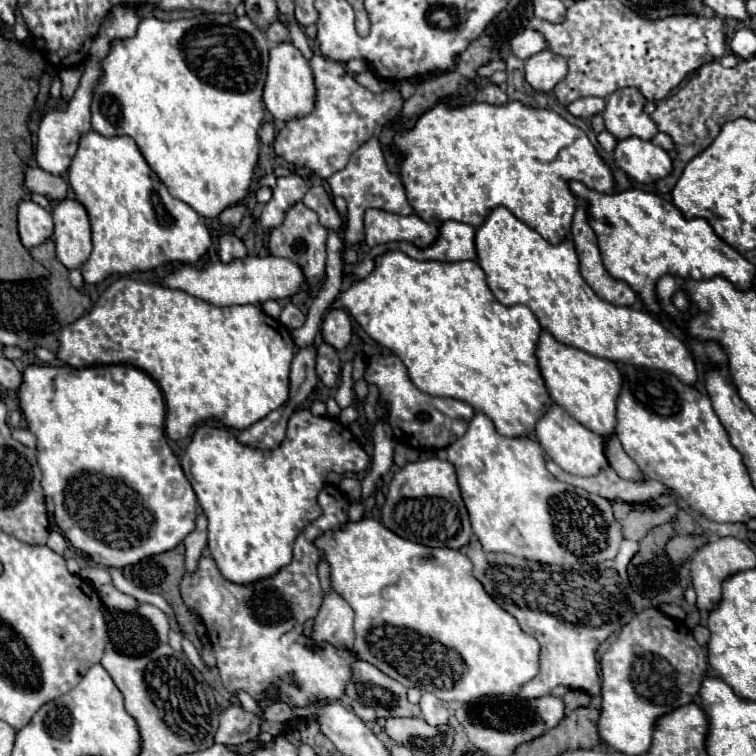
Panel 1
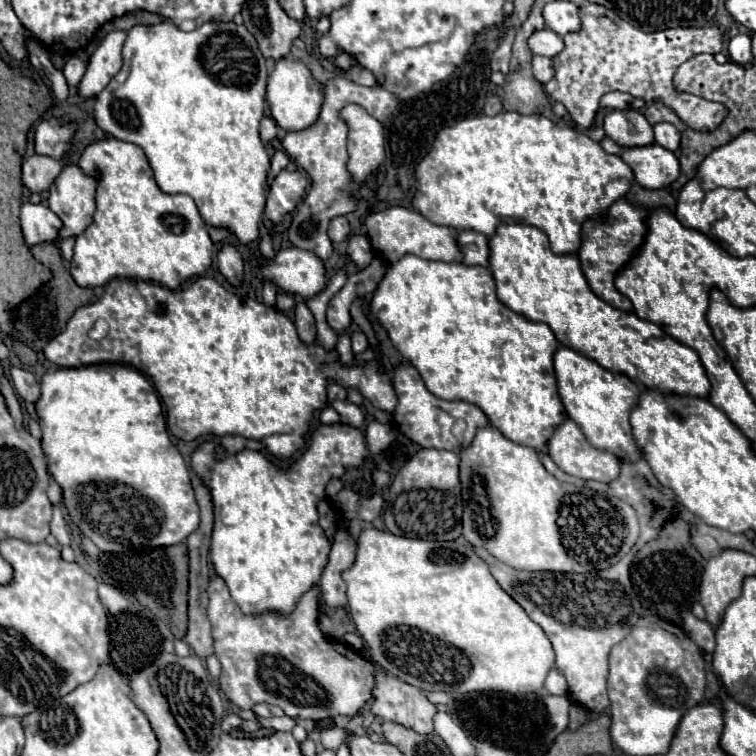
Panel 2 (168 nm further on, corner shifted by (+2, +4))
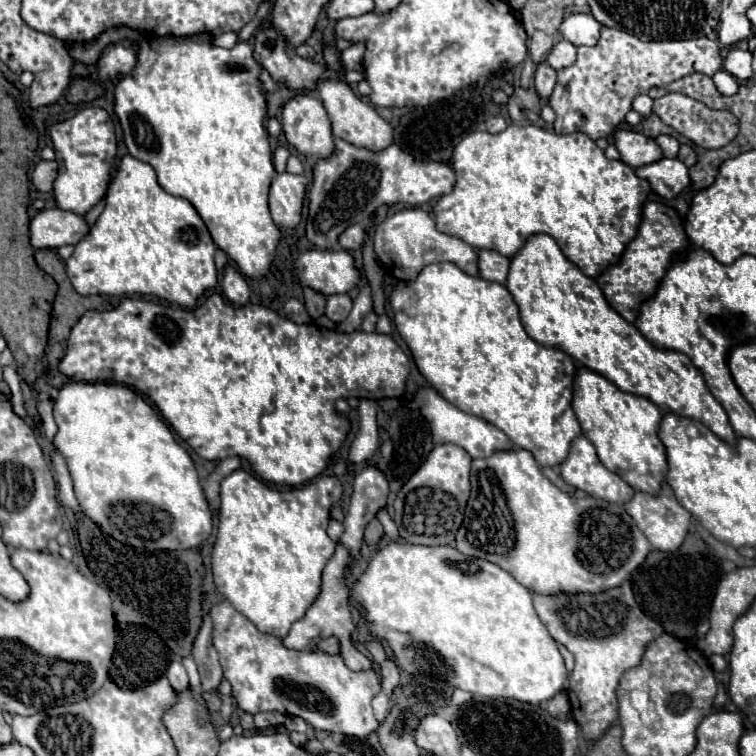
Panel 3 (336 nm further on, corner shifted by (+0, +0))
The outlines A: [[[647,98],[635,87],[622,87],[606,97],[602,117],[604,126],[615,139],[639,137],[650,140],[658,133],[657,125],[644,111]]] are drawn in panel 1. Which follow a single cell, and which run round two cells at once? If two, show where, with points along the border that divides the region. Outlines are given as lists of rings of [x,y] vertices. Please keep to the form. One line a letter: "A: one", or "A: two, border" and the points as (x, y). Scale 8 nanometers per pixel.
A: one

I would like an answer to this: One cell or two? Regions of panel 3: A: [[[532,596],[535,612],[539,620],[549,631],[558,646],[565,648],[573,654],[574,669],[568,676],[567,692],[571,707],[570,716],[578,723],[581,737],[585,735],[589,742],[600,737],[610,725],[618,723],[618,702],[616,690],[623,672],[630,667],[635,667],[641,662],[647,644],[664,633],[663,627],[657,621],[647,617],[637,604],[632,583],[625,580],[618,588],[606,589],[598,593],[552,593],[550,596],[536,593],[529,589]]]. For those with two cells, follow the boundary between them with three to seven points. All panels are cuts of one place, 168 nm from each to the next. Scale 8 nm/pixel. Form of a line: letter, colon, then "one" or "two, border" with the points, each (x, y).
A: one

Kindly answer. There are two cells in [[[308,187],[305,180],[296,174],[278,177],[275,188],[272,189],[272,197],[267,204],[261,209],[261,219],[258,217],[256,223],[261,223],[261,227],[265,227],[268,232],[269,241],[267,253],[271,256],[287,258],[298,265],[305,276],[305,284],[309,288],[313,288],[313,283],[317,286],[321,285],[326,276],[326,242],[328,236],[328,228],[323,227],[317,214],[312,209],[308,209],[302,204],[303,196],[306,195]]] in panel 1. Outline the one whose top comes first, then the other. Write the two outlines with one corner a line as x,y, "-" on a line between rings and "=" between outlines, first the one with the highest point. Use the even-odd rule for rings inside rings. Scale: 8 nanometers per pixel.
296,174
278,177
275,188
272,189
272,197
267,204
261,209
261,219
258,217
256,223
261,223
261,227
265,227
265,232
274,229
283,223
286,213
293,208
298,202
302,202
303,196
306,195
308,187
305,180
=
298,202
286,213
283,223
269,230
267,235
269,235
269,241
266,240
267,253
270,253
271,256
287,258
298,265
305,276
307,287
315,287
312,286
313,283
317,283
317,286
321,285
326,276
328,228
321,225
317,214
312,209
308,209
302,202

